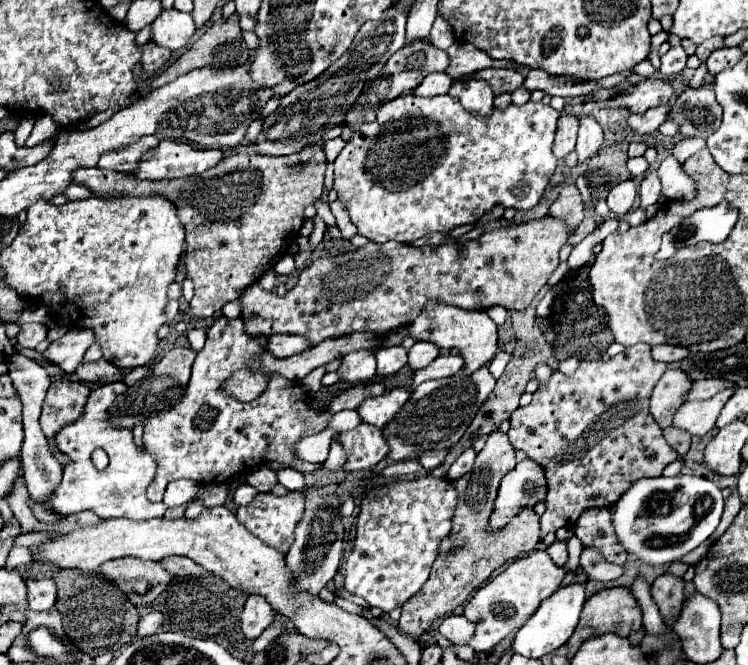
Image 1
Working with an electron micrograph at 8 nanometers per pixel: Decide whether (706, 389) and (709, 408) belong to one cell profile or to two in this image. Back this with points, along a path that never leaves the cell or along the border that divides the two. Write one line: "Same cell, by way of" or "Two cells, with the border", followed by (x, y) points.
Two cells, with the border (687, 401), (711, 399), (712, 397), (714, 397), (714, 395), (720, 393), (720, 391), (724, 391), (724, 389), (735, 388)

